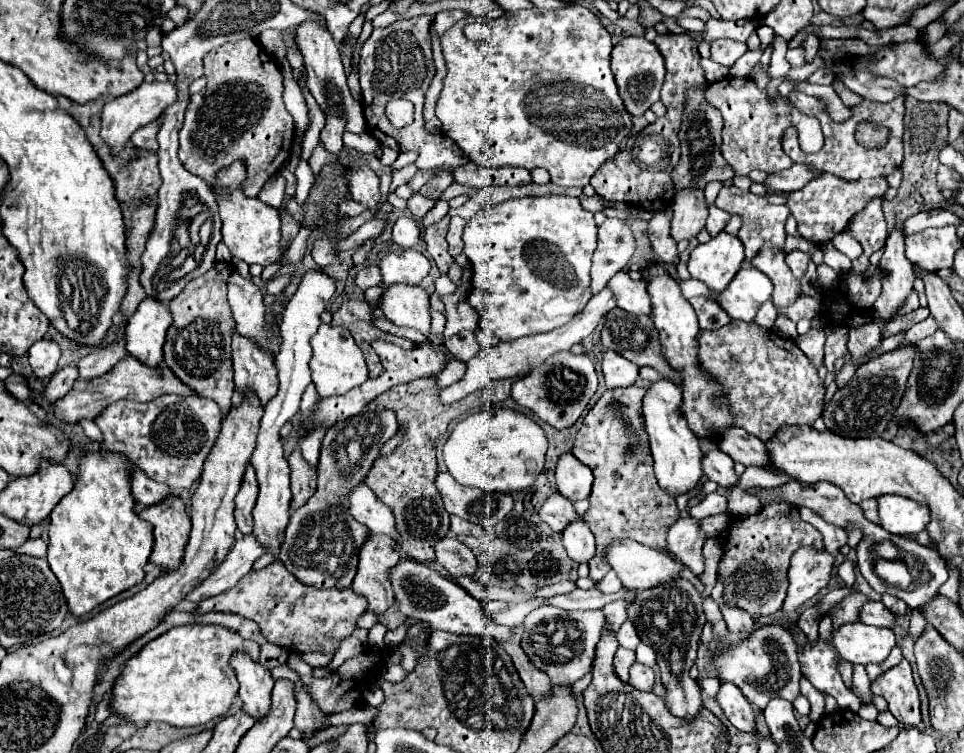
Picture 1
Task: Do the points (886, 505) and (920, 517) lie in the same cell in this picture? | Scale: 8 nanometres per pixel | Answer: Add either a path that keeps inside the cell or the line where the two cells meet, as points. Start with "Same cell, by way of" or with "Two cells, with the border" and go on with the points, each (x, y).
Same cell, by way of (888, 513)

